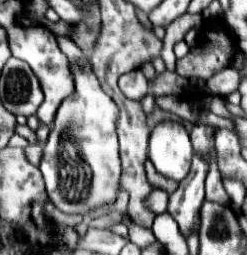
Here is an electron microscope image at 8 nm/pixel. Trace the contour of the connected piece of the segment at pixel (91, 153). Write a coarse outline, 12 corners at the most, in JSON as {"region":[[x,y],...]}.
{"region":[[89,58],[43,148],[49,200],[67,214],[119,192],[117,106]]}

